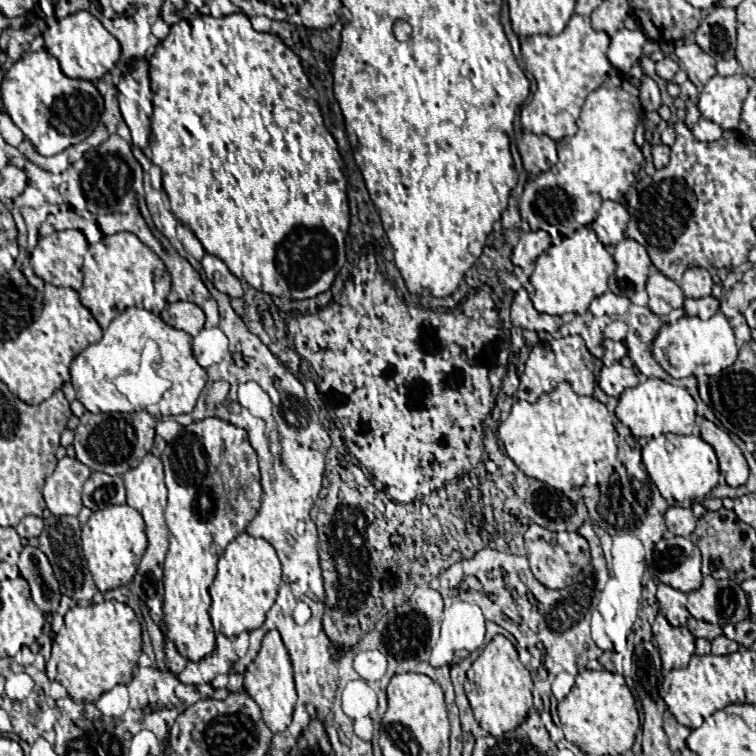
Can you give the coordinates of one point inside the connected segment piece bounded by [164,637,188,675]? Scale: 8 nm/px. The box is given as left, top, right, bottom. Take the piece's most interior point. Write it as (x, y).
(176, 663)

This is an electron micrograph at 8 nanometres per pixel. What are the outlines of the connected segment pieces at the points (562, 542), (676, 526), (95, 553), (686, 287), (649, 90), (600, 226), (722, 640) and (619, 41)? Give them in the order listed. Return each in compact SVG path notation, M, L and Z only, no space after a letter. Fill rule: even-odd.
M536 523L528 527L524 533L526 541L526 557L530 559L530 569L534 577L550 587L550 589L564 589L572 583L572 579L590 563L590 547L588 541L574 531L548 531Z
M670 507L664 515L666 519L666 527L672 535L682 535L682 537L690 537L694 527L696 527L696 517L692 513L692 509L688 507Z
M126 503L94 511L92 517L82 525L82 551L94 583L102 593L128 585L132 581L146 547L148 541L144 519L136 509L128 507Z
M692 267L684 273L682 281L680 281L680 287L684 291L686 297L692 297L692 299L700 299L700 297L708 297L710 295L710 289L712 289L712 277L706 269L700 269L700 267Z
M644 75L640 81L640 103L644 107L644 111L658 111L662 99L660 99L660 89L654 83L652 77Z
M604 201L592 229L596 231L598 239L606 247L614 247L624 239L624 231L628 225L628 211L616 201Z
M720 635L712 641L712 653L714 655L728 655L728 653L734 653L734 651L738 651L738 643L730 641L726 635Z
M623 28L611 38L606 55L614 67L620 67L622 73L628 73L628 69L638 63L644 43L646 35L642 31Z

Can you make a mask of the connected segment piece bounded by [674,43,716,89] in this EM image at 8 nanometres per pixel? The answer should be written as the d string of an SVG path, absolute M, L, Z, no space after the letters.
M696 43L676 47L674 53L676 53L682 69L688 73L688 79L698 89L716 75L716 61L708 53L704 53Z

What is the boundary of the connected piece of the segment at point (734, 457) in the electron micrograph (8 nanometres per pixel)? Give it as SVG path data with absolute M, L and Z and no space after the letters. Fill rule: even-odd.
M702 419L700 421L700 437L708 445L712 445L712 449L716 451L716 457L720 463L720 473L724 475L726 483L730 487L744 485L748 479L748 465L746 465L742 451L730 439L730 435L726 431L720 431L712 421Z

